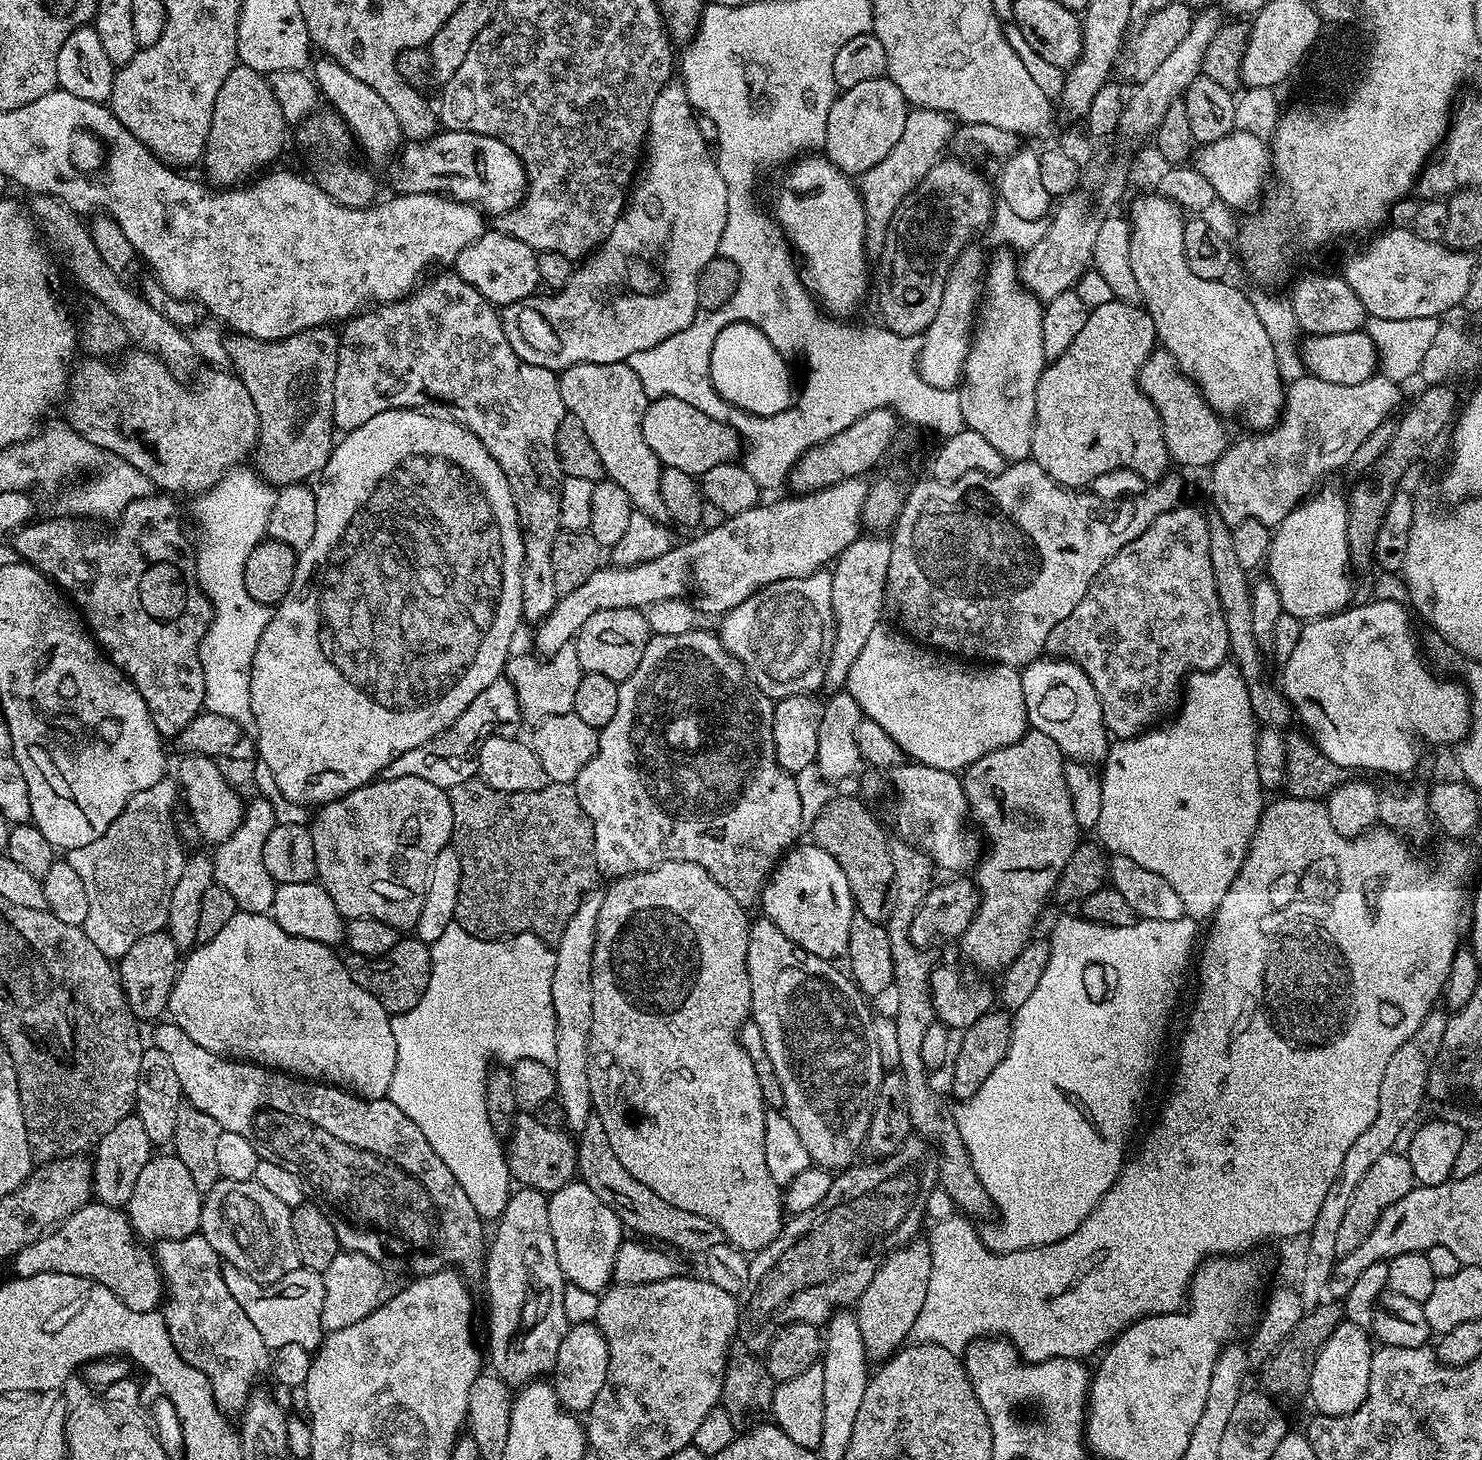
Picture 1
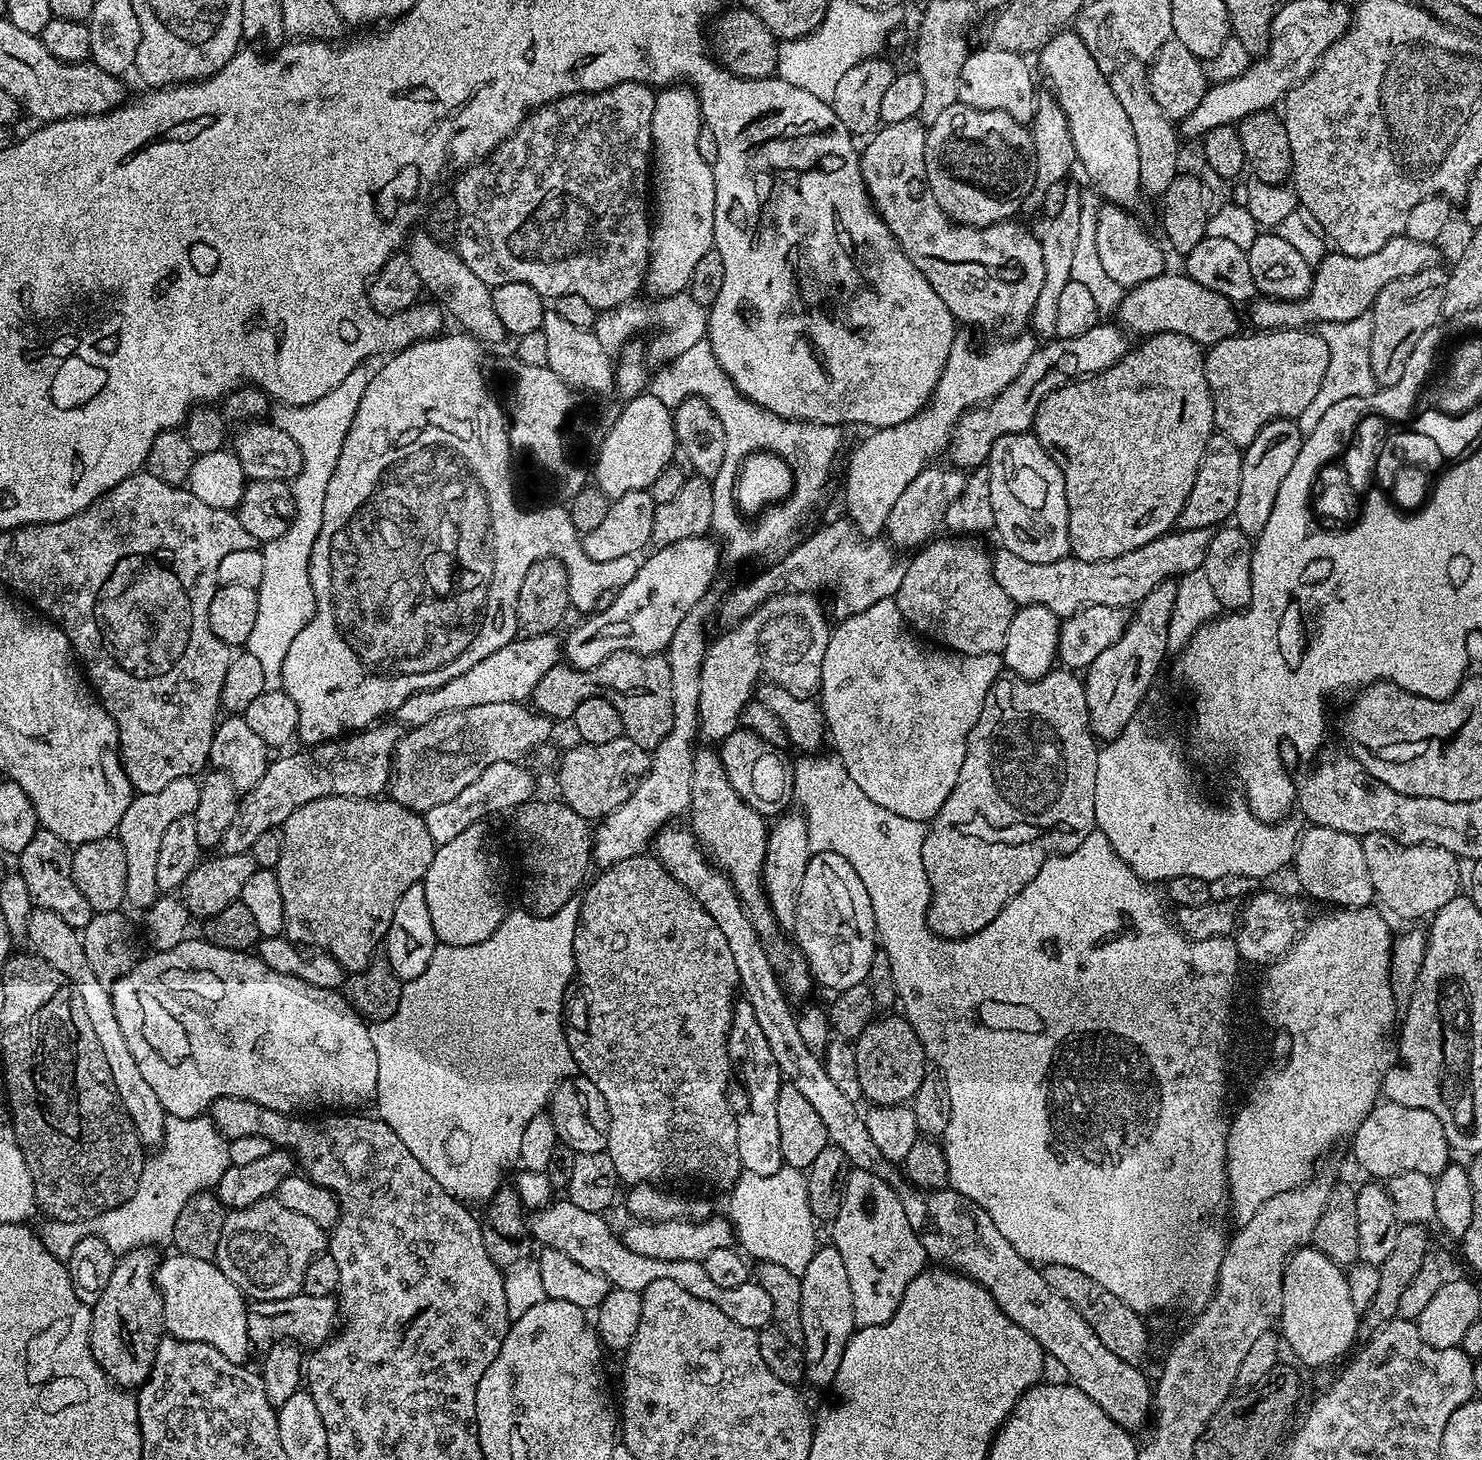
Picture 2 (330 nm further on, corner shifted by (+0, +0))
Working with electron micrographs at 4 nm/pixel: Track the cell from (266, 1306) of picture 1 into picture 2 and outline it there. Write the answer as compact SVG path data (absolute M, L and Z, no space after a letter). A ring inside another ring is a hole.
M171 1254L159 1261L156 1265L156 1284L160 1287L162 1302L164 1303L164 1326L167 1335L173 1336L176 1340L185 1340L186 1342L202 1342L214 1346L230 1362L238 1365L245 1363L244 1355L250 1349L248 1339L248 1314L246 1311L246 1297L226 1274L211 1260L202 1258L190 1258L179 1254Z

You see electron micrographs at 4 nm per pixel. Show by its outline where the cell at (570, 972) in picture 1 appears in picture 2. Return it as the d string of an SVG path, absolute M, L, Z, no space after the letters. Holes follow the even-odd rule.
M689 614L678 622L678 630L674 630L674 638L668 643L666 649L666 659L670 670L670 686L672 687L672 697L674 698L674 722L670 734L658 742L656 748L651 749L652 764L648 767L648 772L636 781L630 798L618 806L611 814L599 821L594 828L594 841L592 844L592 860L600 863L601 869L609 868L611 864L617 864L619 860L625 860L631 856L639 856L645 851L644 848L653 843L654 837L661 827L667 825L675 816L680 816L689 811L692 807L690 798L690 786L692 785L692 775L694 774L694 758L696 752L692 743L698 740L698 727L700 723L700 712L698 710L698 698L700 697L700 667L704 661L704 655L708 649L709 637L704 637L704 628L700 625L700 620L696 614Z

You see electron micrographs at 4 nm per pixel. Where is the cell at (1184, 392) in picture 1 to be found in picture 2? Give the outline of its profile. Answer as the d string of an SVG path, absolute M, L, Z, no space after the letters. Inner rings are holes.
M1279 328L1276 331L1257 331L1256 336L1237 334L1227 336L1207 349L1204 358L1204 373L1210 386L1210 394L1216 411L1218 432L1243 450L1266 426L1266 422L1281 418L1297 418L1302 410L1313 401L1318 388L1322 386L1330 352L1319 331L1304 328Z

